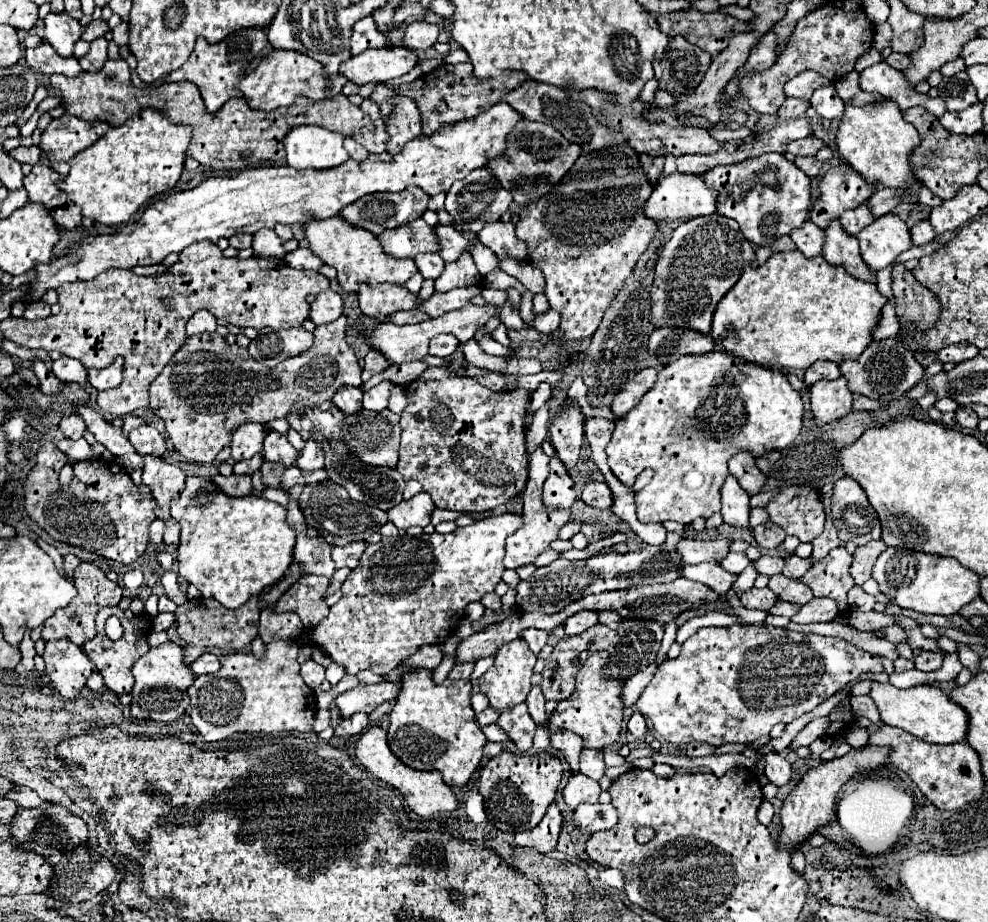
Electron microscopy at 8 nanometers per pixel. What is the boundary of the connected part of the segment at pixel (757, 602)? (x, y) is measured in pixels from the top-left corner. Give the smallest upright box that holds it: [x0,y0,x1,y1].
[741,588,777,612]

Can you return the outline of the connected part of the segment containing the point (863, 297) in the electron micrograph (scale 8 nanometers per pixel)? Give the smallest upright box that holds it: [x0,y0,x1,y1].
[711,250,887,370]

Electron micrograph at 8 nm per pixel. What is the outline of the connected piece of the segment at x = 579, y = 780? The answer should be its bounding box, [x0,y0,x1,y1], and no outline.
[563,772,601,808]

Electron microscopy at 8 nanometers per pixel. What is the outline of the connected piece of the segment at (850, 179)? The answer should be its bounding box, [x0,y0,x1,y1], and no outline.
[809,162,879,228]

